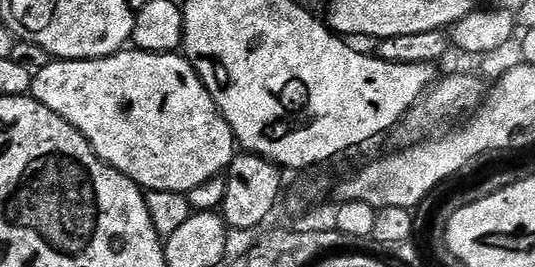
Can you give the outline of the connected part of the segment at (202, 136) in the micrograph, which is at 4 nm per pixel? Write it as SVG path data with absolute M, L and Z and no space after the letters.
M124 49L104 59L55 59L54 61L48 61L44 67L38 68L32 74L29 95L30 98L35 99L41 105L53 109L53 113L57 113L57 117L69 121L69 125L76 127L86 137L101 162L107 163L113 169L120 171L125 177L129 177L144 192L179 191L186 193L197 189L197 185L205 185L205 181L220 178L230 167L237 154L235 134L229 125L229 121L225 121L225 117L219 111L219 106L213 101L209 89L205 89L201 77L193 69L193 65L179 53L155 55L152 51Z

